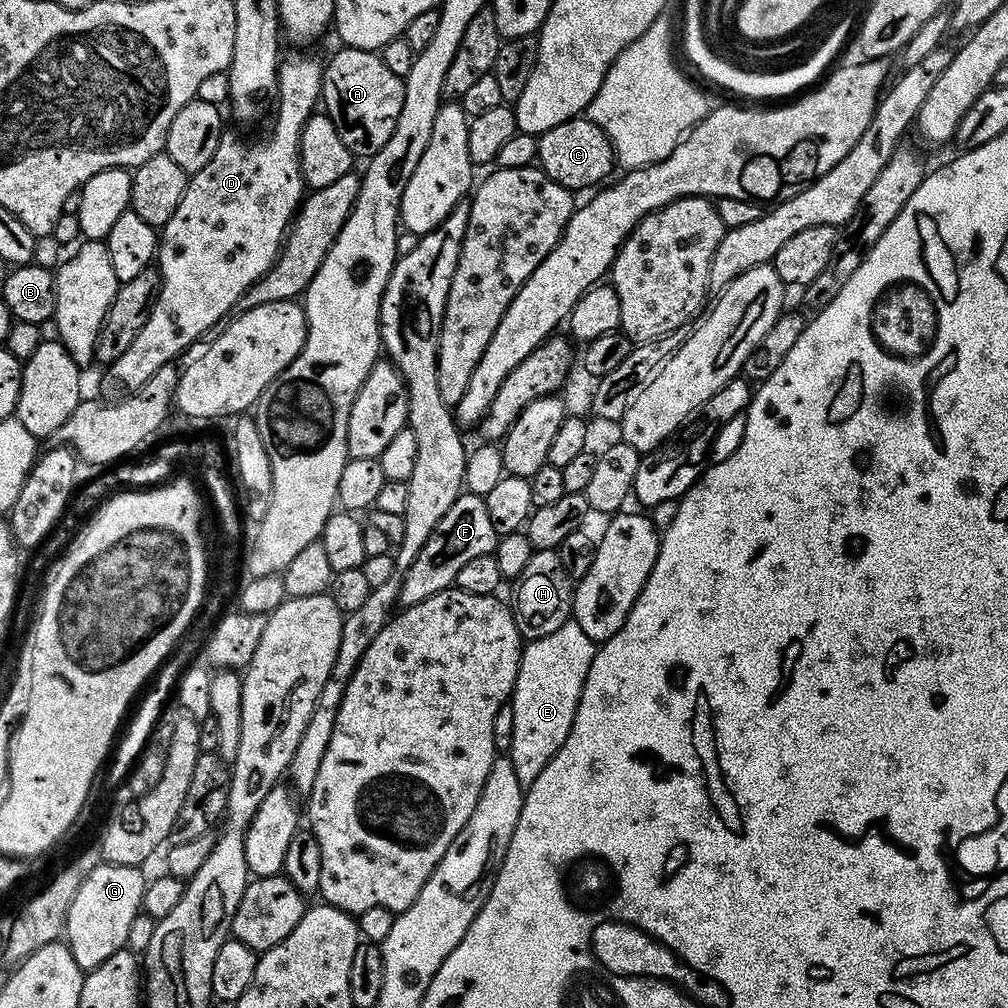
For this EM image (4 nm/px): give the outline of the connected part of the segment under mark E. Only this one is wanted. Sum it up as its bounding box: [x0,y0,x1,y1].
[510,618,597,790]

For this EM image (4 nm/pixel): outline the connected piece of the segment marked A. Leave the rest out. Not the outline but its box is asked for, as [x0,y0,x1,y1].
[322,47,404,158]

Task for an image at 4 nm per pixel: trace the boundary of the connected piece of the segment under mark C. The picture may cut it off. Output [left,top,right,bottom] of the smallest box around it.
[536,115,618,190]

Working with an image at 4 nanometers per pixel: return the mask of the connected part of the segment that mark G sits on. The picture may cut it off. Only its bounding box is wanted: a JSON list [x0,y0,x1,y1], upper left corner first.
[66,862,146,968]

